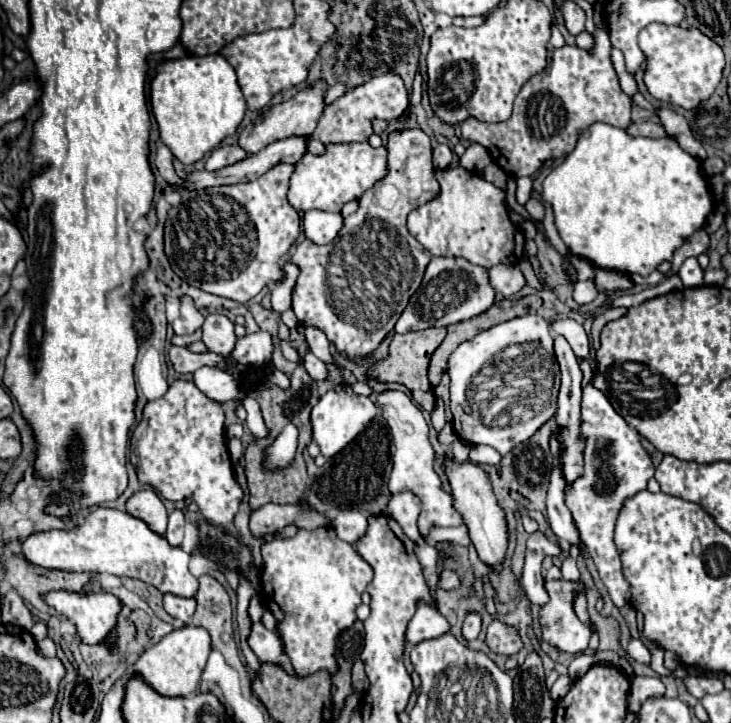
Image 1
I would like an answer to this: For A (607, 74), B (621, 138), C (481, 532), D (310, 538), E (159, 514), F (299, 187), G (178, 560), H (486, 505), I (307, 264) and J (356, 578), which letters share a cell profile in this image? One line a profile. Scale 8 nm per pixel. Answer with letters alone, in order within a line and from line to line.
A
B
C H
D J
E
F
G
I

